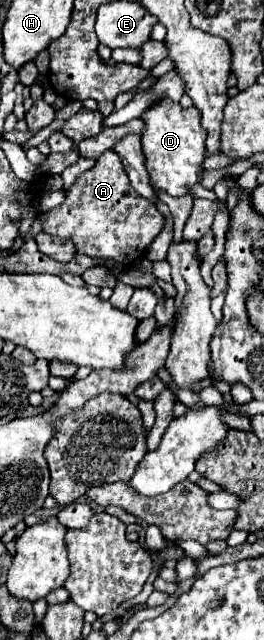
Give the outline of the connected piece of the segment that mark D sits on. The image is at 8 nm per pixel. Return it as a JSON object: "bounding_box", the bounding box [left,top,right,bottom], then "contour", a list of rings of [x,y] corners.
{"bounding_box":[140,97,206,197],"contour":[[[166,97],[154,101],[144,115],[140,117],[144,121],[142,129],[142,151],[146,159],[146,171],[150,177],[150,183],[172,197],[180,197],[188,193],[188,185],[198,183],[202,175],[202,163],[206,155],[206,131],[200,125],[200,115],[196,107],[184,109],[180,103],[174,103]]]}

